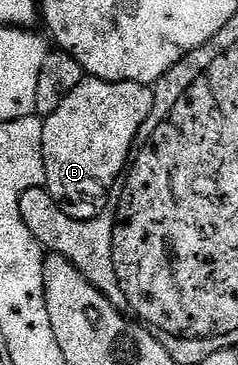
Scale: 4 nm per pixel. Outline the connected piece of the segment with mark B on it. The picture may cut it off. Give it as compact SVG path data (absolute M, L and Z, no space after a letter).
M92 76L80 82L55 108L55 112L44 119L43 164L45 165L45 189L58 203L65 204L70 198L77 202L80 198L104 199L112 190L133 153L133 142L137 139L139 128L147 120L153 107L153 90L139 82L104 82Z

